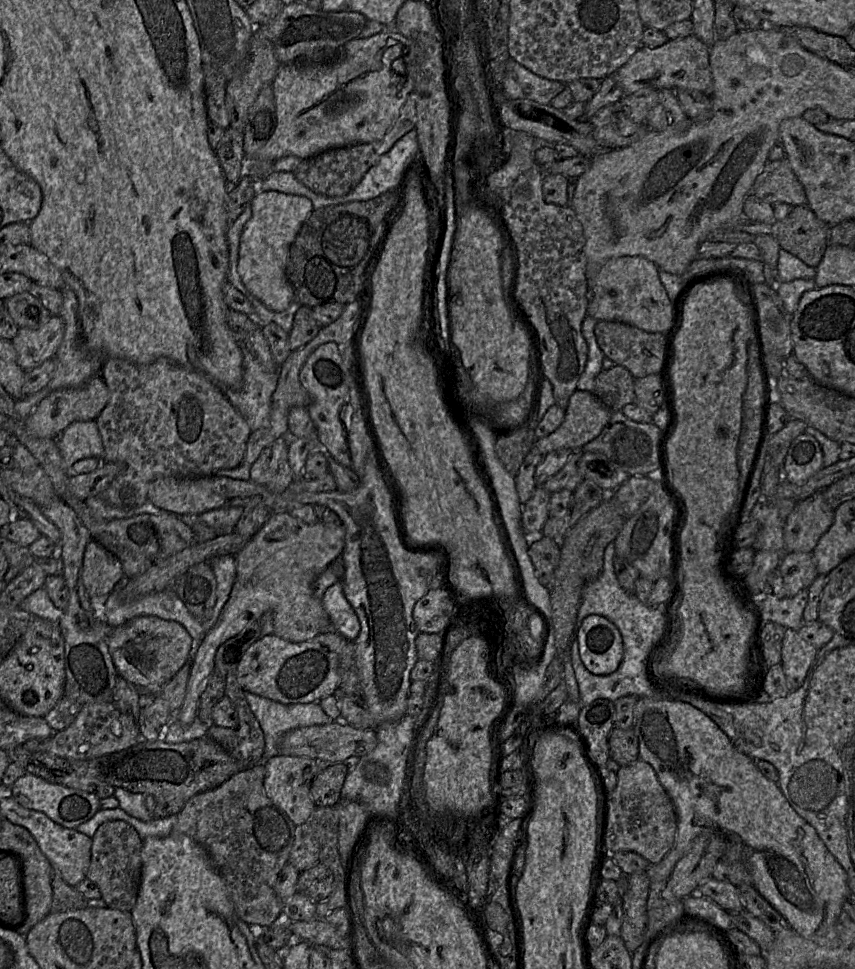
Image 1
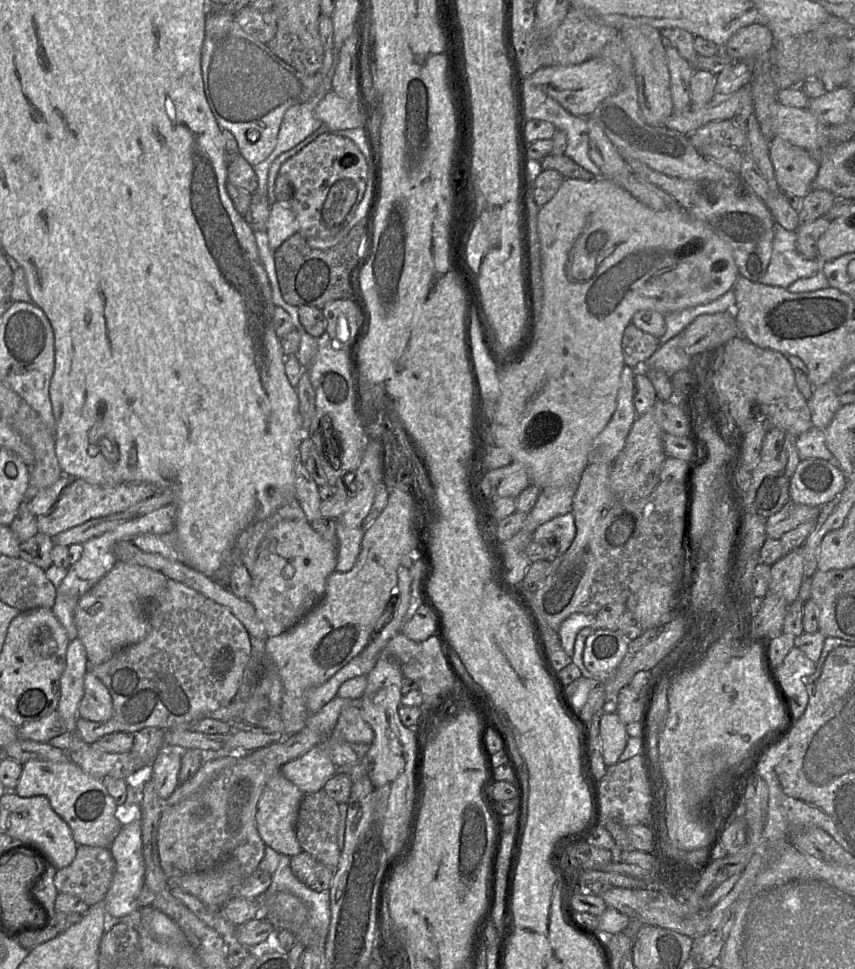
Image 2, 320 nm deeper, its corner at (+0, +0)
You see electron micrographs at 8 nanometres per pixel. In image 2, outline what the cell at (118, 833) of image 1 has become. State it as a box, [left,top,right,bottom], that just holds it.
[54,845,115,906]

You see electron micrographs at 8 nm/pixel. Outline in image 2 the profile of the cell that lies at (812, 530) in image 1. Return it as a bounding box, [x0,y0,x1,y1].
[769,548,804,604]

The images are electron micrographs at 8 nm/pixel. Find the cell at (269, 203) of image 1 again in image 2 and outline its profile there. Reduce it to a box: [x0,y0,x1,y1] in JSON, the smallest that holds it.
[266,201,298,252]

